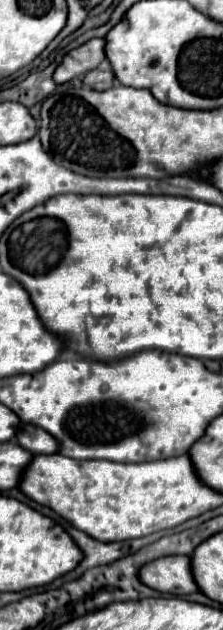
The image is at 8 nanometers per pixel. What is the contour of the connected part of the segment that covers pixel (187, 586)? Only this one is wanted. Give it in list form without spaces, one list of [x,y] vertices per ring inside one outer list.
[[[165,556],[149,562],[141,568],[139,578],[149,588],[173,596],[187,596],[199,590],[191,572],[189,556]]]

